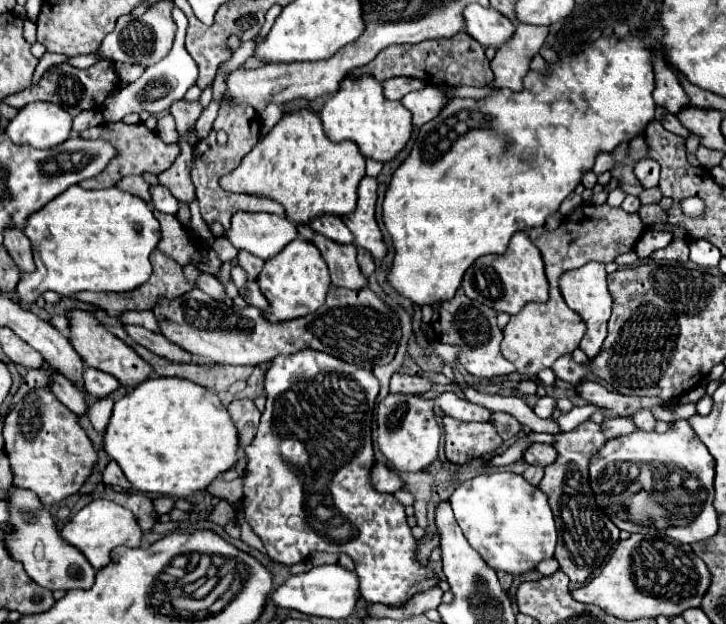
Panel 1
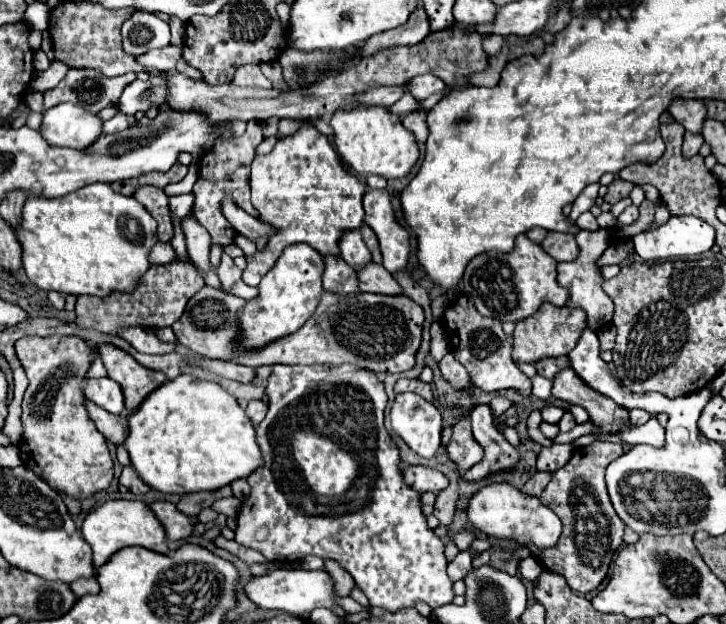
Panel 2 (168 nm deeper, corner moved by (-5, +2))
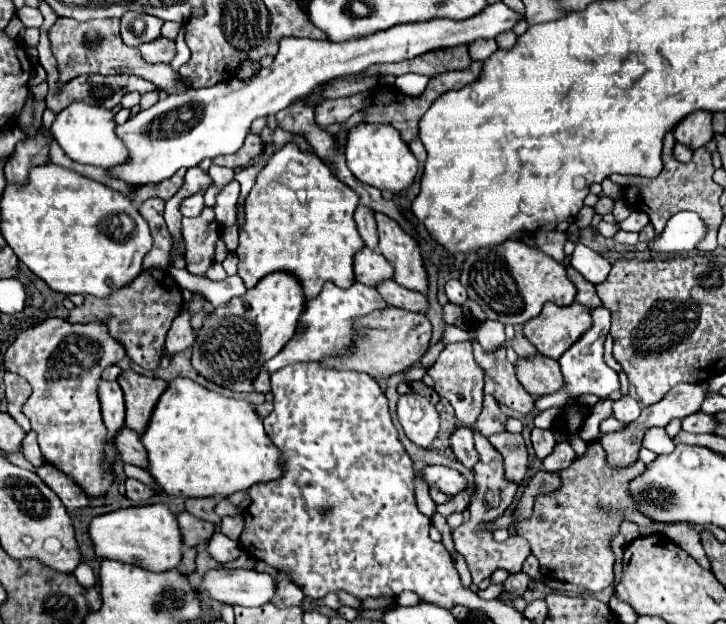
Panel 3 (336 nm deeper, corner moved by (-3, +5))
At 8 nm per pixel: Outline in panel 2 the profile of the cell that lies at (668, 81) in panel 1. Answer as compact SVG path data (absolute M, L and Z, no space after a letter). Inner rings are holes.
M676 97L670 103L668 111L670 111L670 115L680 125L684 125L686 131L700 133L702 123L706 119L706 107L704 107L704 103L700 99L682 99L682 97Z

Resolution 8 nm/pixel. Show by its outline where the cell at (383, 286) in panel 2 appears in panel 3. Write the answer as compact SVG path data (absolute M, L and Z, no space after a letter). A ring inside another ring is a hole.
M384 280L382 284L378 284L376 290L384 296L384 300L388 300L390 306L396 306L396 308L402 308L408 312L420 312L420 314L428 312L428 298L424 294L412 292L404 286L396 284L394 280Z

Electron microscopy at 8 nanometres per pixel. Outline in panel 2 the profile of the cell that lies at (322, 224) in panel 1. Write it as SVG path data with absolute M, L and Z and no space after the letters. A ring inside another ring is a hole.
M344 231L342 237L338 239L338 251L340 257L350 265L350 267L360 267L362 263L370 261L370 251L362 241L360 231Z

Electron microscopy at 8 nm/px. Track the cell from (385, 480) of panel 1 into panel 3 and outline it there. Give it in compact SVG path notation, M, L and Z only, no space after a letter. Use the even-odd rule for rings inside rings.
M426 466L422 472L424 472L424 480L430 486L440 488L448 496L456 496L468 488L466 478L458 470L446 466Z

